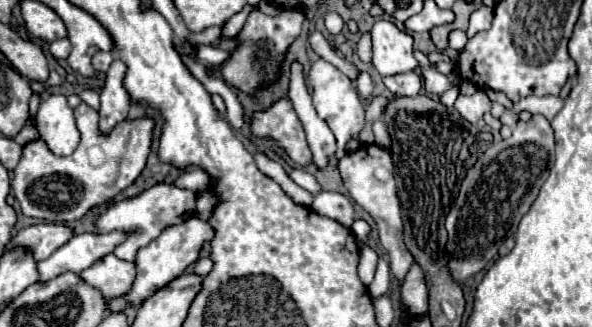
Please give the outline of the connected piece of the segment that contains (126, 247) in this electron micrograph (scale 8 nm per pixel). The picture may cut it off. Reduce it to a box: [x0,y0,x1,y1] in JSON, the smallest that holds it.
[95,184,197,262]

